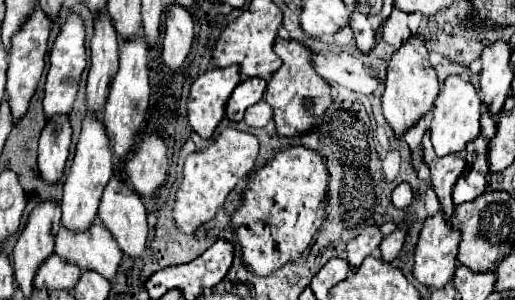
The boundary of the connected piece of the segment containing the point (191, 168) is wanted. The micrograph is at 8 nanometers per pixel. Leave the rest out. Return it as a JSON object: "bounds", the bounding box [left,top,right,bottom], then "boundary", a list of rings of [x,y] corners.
{"bounds":[172,128,260,234],"boundary":[[[226,128],[216,136],[216,140],[208,148],[198,150],[186,158],[184,176],[178,186],[174,206],[172,206],[174,224],[184,234],[192,234],[200,224],[204,224],[216,216],[216,212],[222,208],[226,196],[238,184],[238,180],[242,180],[254,168],[254,160],[258,156],[258,146],[260,144],[252,134],[240,132],[234,128]]]}

